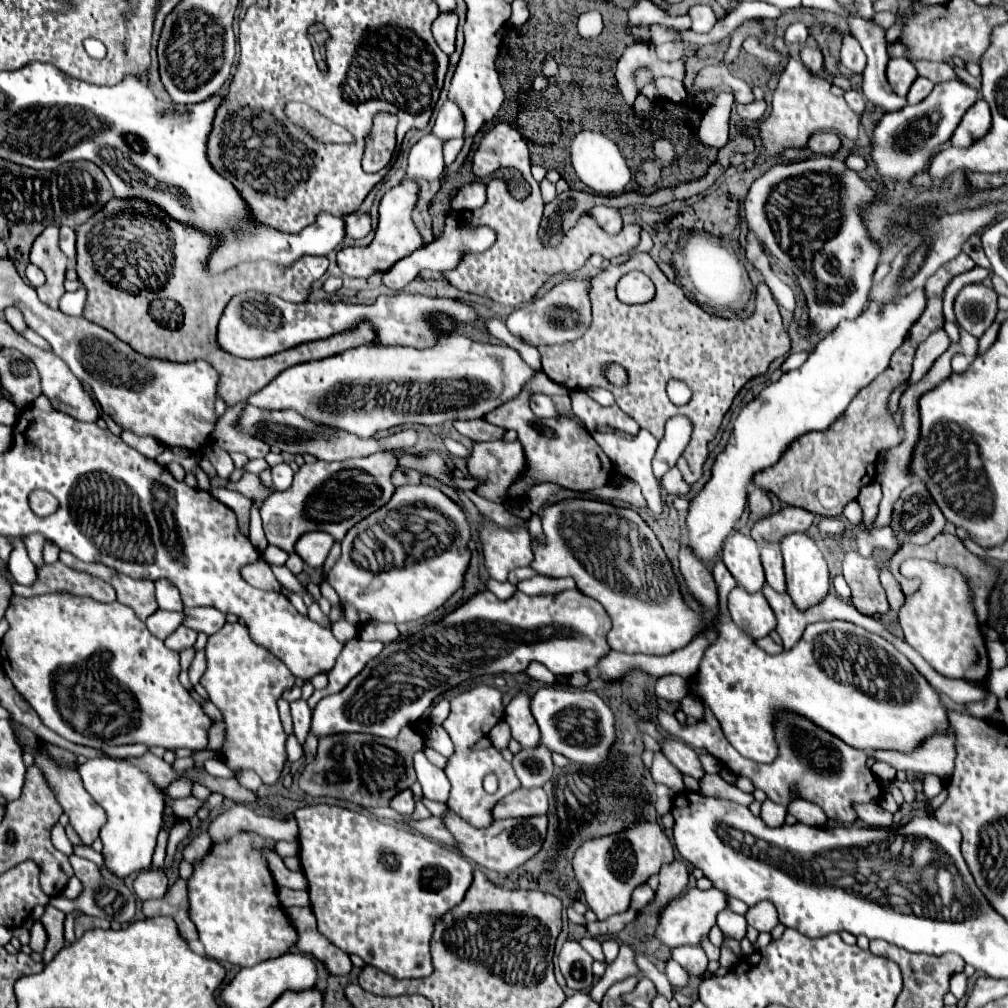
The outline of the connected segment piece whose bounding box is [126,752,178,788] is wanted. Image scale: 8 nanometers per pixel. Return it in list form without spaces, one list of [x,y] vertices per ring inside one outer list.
[[[146,752],[146,754],[140,756],[140,758],[126,758],[126,762],[134,764],[134,766],[140,768],[142,772],[146,772],[146,774],[150,776],[150,780],[152,780],[156,786],[160,786],[160,788],[166,788],[170,782],[174,782],[174,780],[178,778],[178,776],[174,774],[174,770],[172,770],[170,764],[166,764],[162,758],[150,754],[150,752]]]

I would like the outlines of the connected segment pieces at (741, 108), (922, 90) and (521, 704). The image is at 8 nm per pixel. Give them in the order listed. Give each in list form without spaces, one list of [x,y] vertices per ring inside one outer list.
[[[754,100],[750,104],[738,104],[736,112],[744,120],[760,120],[764,116],[764,112],[766,112],[766,102],[764,100]]]
[[[918,76],[918,78],[916,78],[916,82],[910,86],[910,92],[908,92],[908,96],[906,96],[908,104],[916,104],[916,102],[924,100],[924,98],[930,94],[932,86],[934,86],[934,84],[932,84],[928,78],[922,78],[922,76]]]
[[[518,690],[518,694],[510,700],[504,710],[504,720],[512,728],[512,738],[522,744],[522,748],[532,748],[540,744],[540,730],[530,712],[530,696],[526,690]]]

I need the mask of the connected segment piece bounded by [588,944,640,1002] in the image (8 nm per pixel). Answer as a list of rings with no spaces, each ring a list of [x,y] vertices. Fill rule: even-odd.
[[[620,944],[620,954],[618,954],[618,958],[616,958],[612,964],[606,966],[604,976],[600,978],[600,982],[598,982],[596,986],[592,986],[592,990],[588,992],[588,996],[590,996],[594,1002],[600,1002],[602,996],[606,994],[606,990],[608,990],[612,984],[620,982],[622,978],[630,978],[630,976],[634,976],[634,974],[638,974],[638,972],[640,972],[640,970],[638,970],[638,964],[636,964],[636,952],[634,952],[630,946]]]

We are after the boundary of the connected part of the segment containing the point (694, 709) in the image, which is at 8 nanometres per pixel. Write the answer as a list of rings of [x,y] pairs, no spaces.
[[[686,694],[686,696],[680,700],[680,708],[682,708],[682,712],[684,712],[686,716],[692,716],[694,720],[700,720],[700,716],[702,716],[702,704],[700,704],[700,700],[698,700],[696,696],[692,696],[692,694]]]

